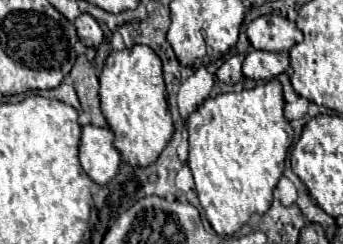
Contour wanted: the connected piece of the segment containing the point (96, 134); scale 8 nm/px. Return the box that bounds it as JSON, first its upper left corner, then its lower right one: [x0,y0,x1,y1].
[79,124,121,184]

